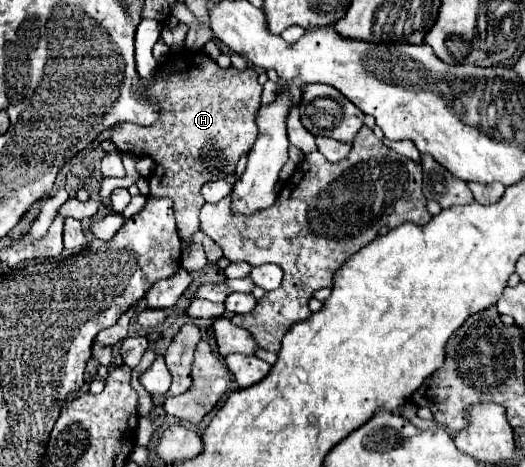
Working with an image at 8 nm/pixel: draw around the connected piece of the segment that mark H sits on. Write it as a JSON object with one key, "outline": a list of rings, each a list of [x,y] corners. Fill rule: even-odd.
{"outline":[[[181,49],[169,53],[169,57],[161,63],[161,75],[155,79],[153,85],[145,89],[145,99],[155,101],[159,107],[159,117],[153,125],[141,127],[137,123],[119,123],[111,129],[111,141],[117,145],[121,153],[145,155],[155,161],[155,171],[149,175],[149,195],[151,197],[171,197],[177,229],[181,239],[189,239],[193,233],[200,230],[199,214],[205,200],[199,195],[204,183],[225,179],[235,173],[237,161],[249,153],[257,139],[257,125],[255,115],[261,107],[261,91],[263,87],[257,81],[257,73],[253,69],[237,71],[233,67],[221,69],[217,61],[213,61],[203,51],[189,51]]]}

